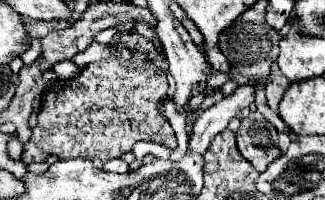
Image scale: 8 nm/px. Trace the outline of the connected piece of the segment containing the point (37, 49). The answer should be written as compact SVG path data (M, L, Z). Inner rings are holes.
M32 38L31 47L20 57L23 61L24 66L34 63L42 50L41 40L38 38Z

